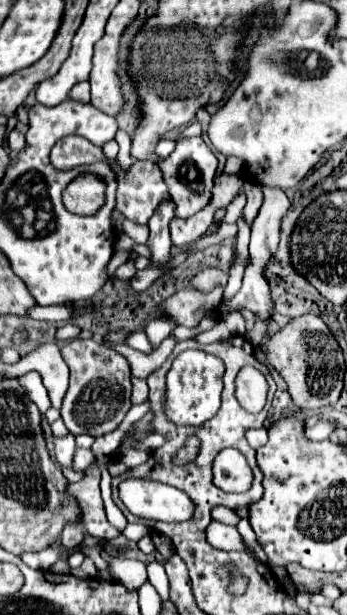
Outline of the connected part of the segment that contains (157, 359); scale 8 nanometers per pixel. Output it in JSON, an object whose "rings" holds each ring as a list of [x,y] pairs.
{"rings":[[[170,335],[150,355],[144,355],[144,353],[136,351],[136,349],[132,349],[128,345],[114,345],[112,349],[126,357],[126,361],[128,361],[128,365],[132,369],[132,377],[146,379],[154,369],[158,369],[166,361],[166,357],[172,353],[174,345],[176,345],[176,339]]]}

